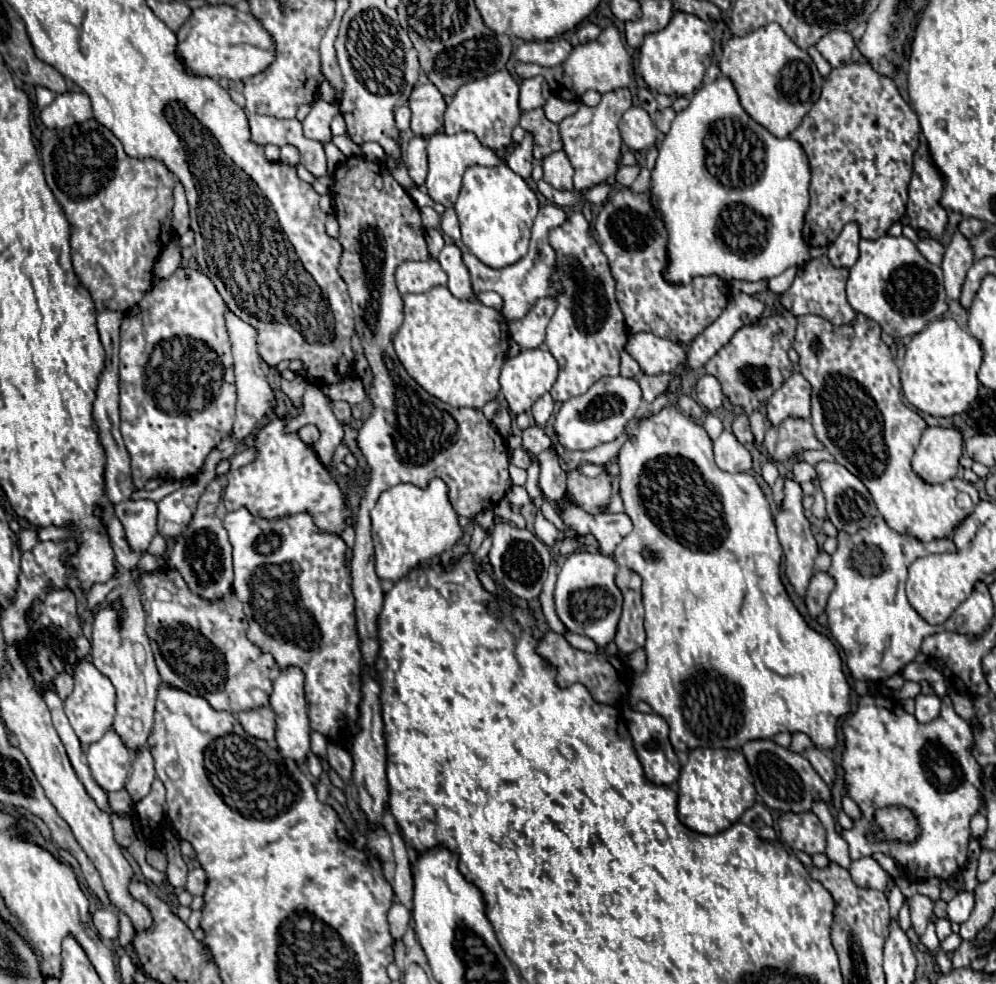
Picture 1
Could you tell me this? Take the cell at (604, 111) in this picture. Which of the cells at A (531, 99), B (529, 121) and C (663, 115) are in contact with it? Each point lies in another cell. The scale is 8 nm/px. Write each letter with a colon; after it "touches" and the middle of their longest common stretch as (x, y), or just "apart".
A: apart
B: touches (560, 136)
C: apart

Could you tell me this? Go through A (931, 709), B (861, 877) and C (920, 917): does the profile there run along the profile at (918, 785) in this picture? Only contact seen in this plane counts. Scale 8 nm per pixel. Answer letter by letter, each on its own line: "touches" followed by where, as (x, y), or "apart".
A: touches (933, 719)
B: touches (861, 857)
C: touches (908, 878)

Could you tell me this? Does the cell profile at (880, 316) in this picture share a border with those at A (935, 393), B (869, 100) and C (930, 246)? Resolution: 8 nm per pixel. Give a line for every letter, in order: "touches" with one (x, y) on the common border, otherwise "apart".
A: touches (926, 326)
B: touches (874, 239)
C: touches (919, 251)

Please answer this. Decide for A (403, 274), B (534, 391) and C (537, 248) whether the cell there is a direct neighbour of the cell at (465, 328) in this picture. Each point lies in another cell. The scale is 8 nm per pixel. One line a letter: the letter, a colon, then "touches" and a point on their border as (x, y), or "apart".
A: touches (424, 291)
B: touches (498, 377)
C: touches (503, 315)

